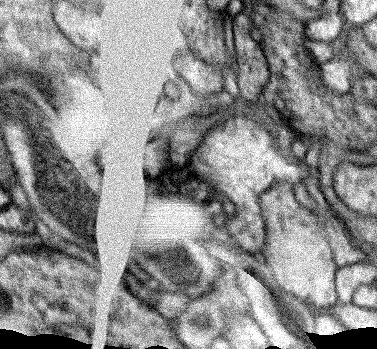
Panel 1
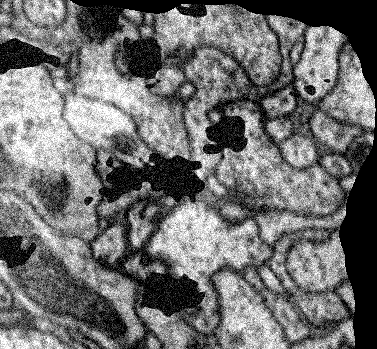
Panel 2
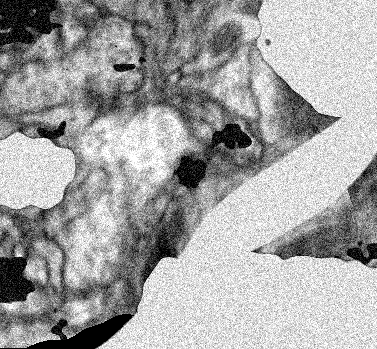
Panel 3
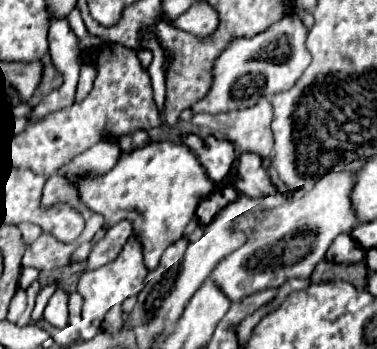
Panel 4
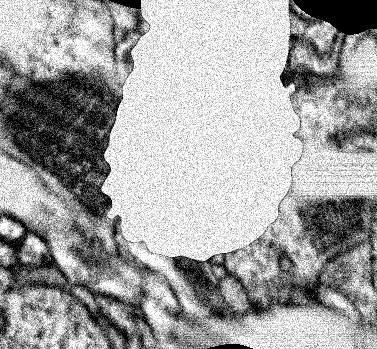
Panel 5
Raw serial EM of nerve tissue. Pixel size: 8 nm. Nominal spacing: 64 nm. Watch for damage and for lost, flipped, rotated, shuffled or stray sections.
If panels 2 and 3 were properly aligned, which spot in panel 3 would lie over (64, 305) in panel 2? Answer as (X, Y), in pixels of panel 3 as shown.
(327, 251)

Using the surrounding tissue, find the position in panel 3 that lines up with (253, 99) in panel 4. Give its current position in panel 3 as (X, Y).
(232, 51)

